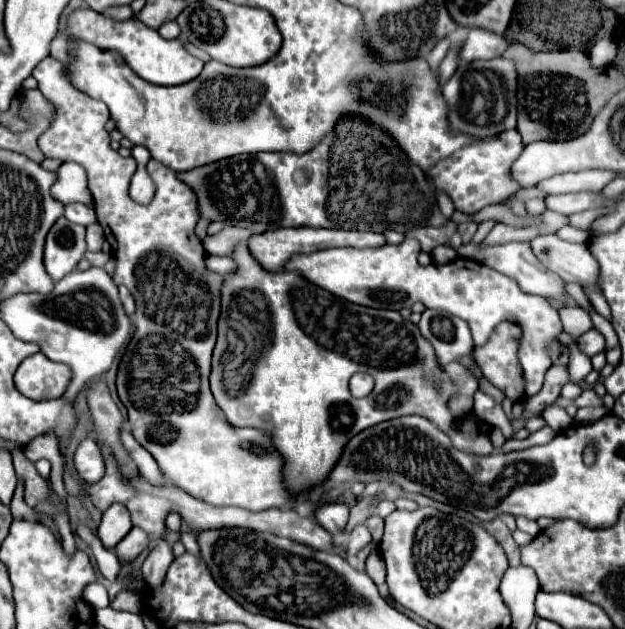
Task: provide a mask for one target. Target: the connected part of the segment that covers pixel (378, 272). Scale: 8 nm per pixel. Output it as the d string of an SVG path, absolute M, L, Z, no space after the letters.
M406 237L398 245L364 249L322 249L308 255L292 255L284 269L296 271L316 287L322 287L336 297L356 305L400 311L402 307L412 307L412 303L422 301L424 307L444 309L468 323L476 345L484 345L492 329L500 321L506 321L510 315L516 317L522 327L518 359L524 369L528 397L536 395L542 389L544 375L552 365L544 345L548 341L554 341L556 335L562 331L558 311L544 297L524 293L514 279L496 273L494 269L478 261L458 257L446 265L430 263L428 267L422 267L418 263L418 241L412 237Z

